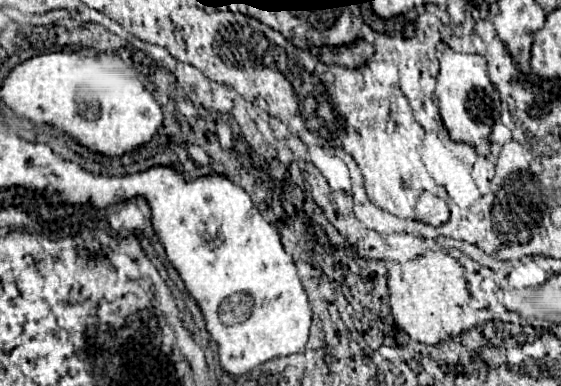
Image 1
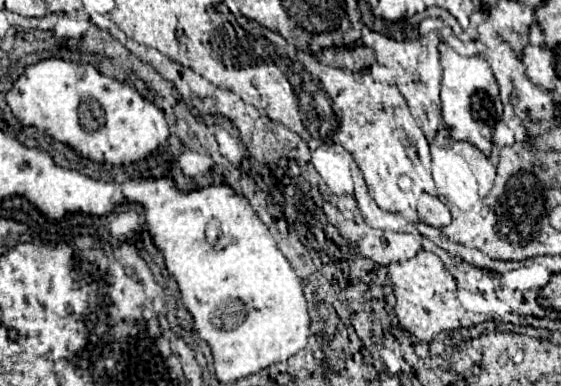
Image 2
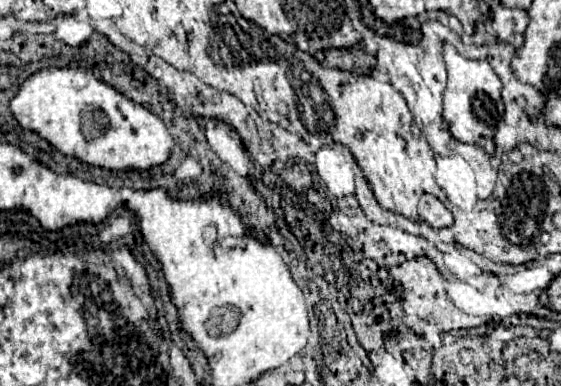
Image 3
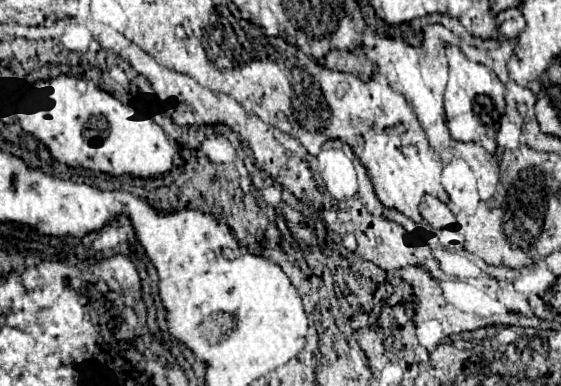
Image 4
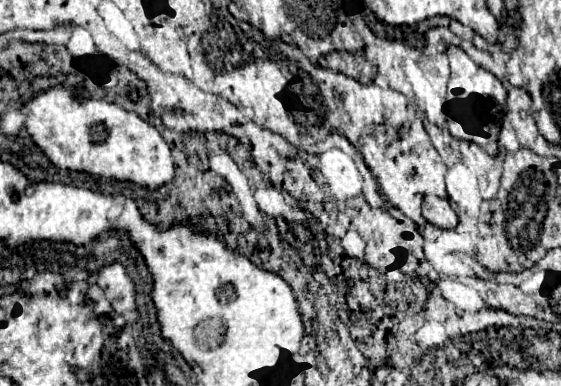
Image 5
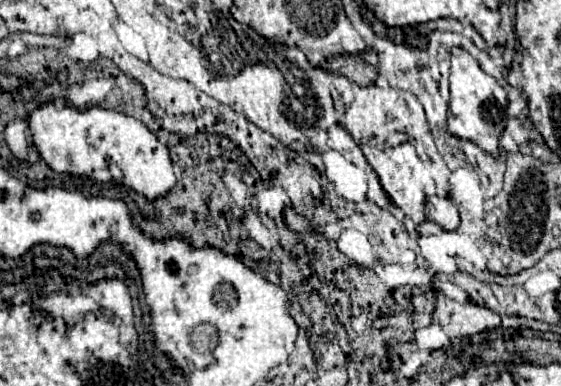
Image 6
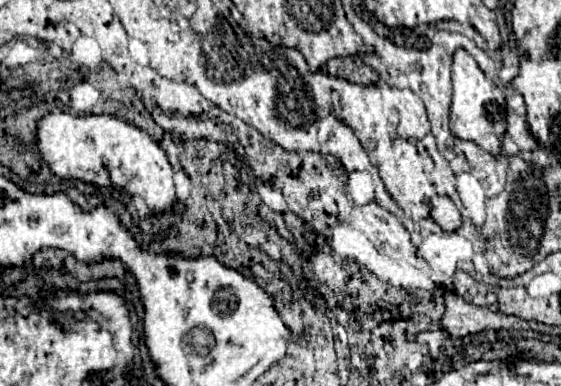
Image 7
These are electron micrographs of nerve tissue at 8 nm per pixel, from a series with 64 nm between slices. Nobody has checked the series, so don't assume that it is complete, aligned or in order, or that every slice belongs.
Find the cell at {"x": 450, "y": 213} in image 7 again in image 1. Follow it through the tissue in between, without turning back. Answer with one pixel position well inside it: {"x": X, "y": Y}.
{"x": 431, "y": 209}

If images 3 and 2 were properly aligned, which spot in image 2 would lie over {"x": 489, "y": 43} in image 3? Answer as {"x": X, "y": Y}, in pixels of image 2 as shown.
{"x": 489, "y": 43}

